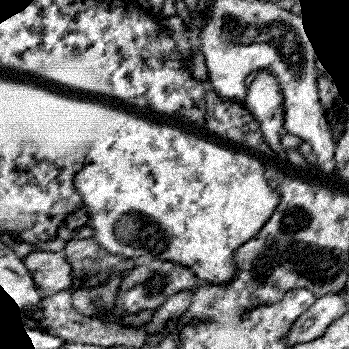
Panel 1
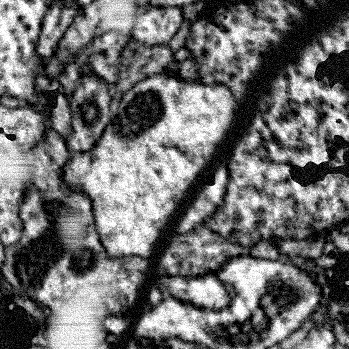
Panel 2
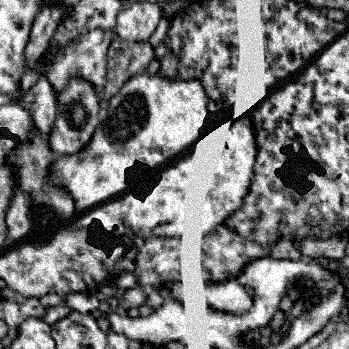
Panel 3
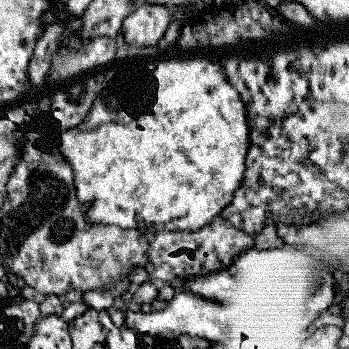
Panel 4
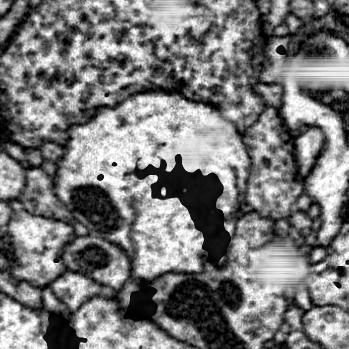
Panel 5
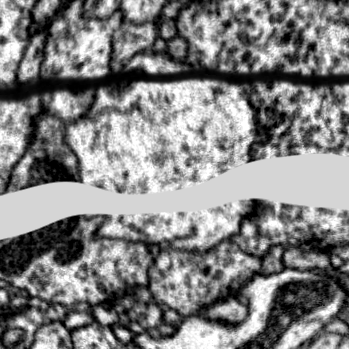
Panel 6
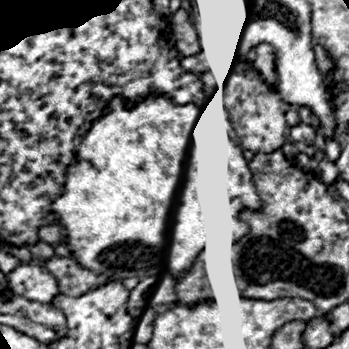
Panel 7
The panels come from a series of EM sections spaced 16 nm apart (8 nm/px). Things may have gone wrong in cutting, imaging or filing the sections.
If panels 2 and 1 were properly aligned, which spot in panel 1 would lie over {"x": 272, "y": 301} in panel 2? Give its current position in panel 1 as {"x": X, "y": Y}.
{"x": 241, "y": 35}

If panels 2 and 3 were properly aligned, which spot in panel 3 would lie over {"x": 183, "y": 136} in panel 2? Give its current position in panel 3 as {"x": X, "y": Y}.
{"x": 165, "y": 138}

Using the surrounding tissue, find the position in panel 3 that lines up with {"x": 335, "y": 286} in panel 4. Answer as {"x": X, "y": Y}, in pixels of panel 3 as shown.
{"x": 348, "y": 294}

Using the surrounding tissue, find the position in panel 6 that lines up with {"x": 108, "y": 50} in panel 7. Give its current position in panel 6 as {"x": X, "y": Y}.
{"x": 318, "y": 140}

